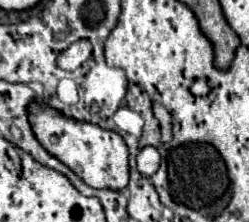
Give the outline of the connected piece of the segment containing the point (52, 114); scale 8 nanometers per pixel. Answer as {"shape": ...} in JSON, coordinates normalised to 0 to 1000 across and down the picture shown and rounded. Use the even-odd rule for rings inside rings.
{"shape":[[[137,459],[120,468],[120,559],[153,640],[241,730],[257,730],[297,784],[313,784],[369,847],[434,847],[490,865],[518,820],[514,667],[490,613],[458,586],[418,586],[386,559],[305,550],[257,532],[241,505]]]}

